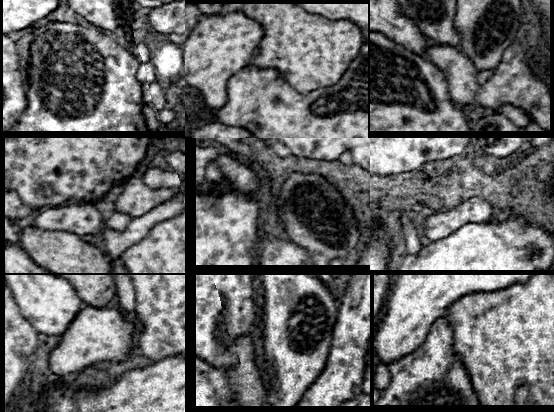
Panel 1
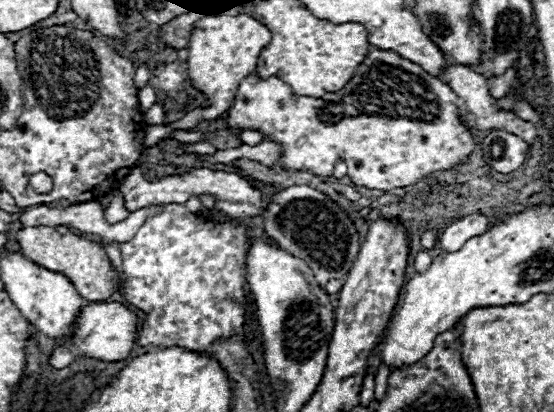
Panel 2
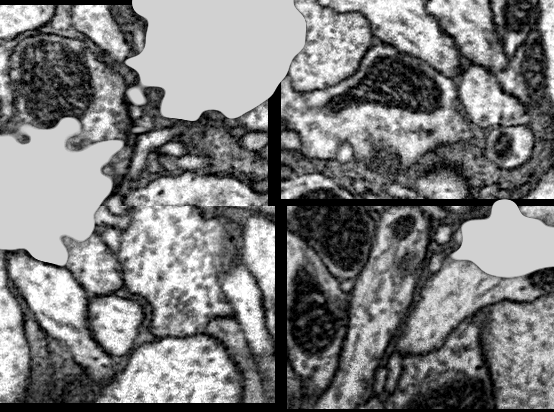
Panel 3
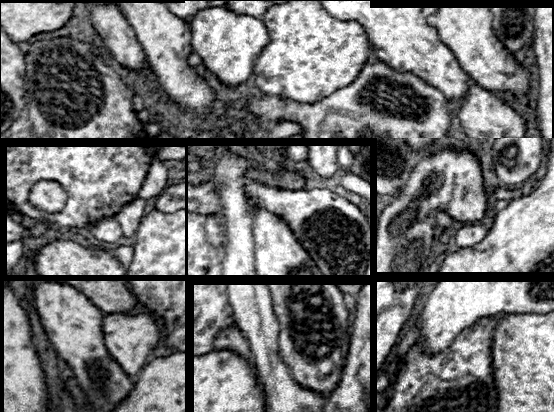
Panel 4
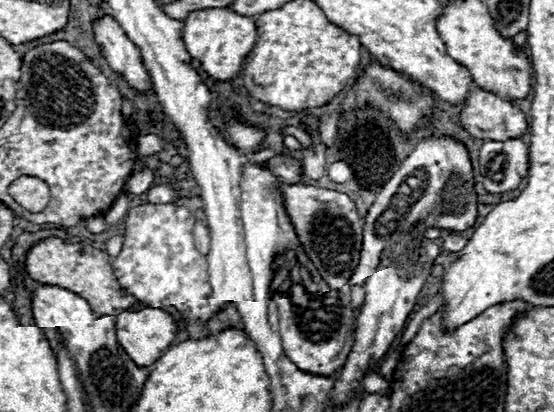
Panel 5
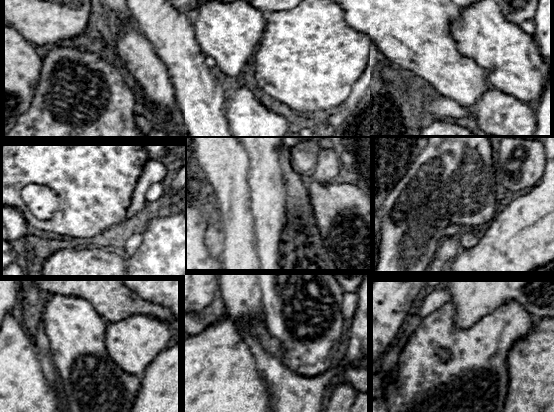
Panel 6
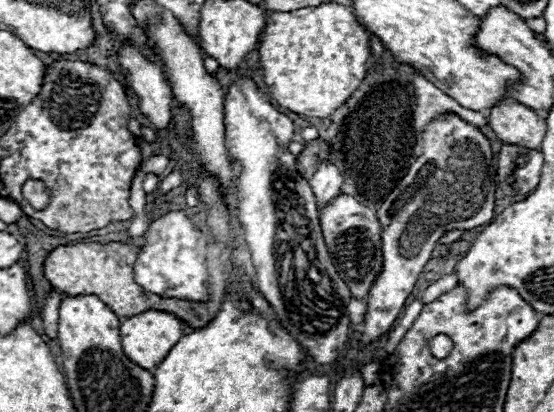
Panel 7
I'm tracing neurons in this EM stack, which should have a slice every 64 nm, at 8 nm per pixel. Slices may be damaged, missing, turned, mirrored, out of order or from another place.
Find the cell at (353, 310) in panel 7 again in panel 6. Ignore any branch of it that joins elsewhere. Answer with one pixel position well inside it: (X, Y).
(350, 300)

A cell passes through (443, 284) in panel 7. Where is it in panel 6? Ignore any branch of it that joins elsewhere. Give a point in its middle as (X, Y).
(435, 301)

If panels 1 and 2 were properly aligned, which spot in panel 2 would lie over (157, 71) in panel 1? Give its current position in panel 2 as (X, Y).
(158, 86)

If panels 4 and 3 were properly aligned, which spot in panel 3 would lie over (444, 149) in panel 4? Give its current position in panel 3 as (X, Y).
(440, 144)

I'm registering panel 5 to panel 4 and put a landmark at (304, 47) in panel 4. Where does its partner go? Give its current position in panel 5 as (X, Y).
(294, 48)

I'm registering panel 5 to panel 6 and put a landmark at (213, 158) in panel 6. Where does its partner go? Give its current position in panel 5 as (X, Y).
(201, 166)

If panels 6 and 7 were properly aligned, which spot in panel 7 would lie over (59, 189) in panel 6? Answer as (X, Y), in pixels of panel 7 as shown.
(57, 181)

